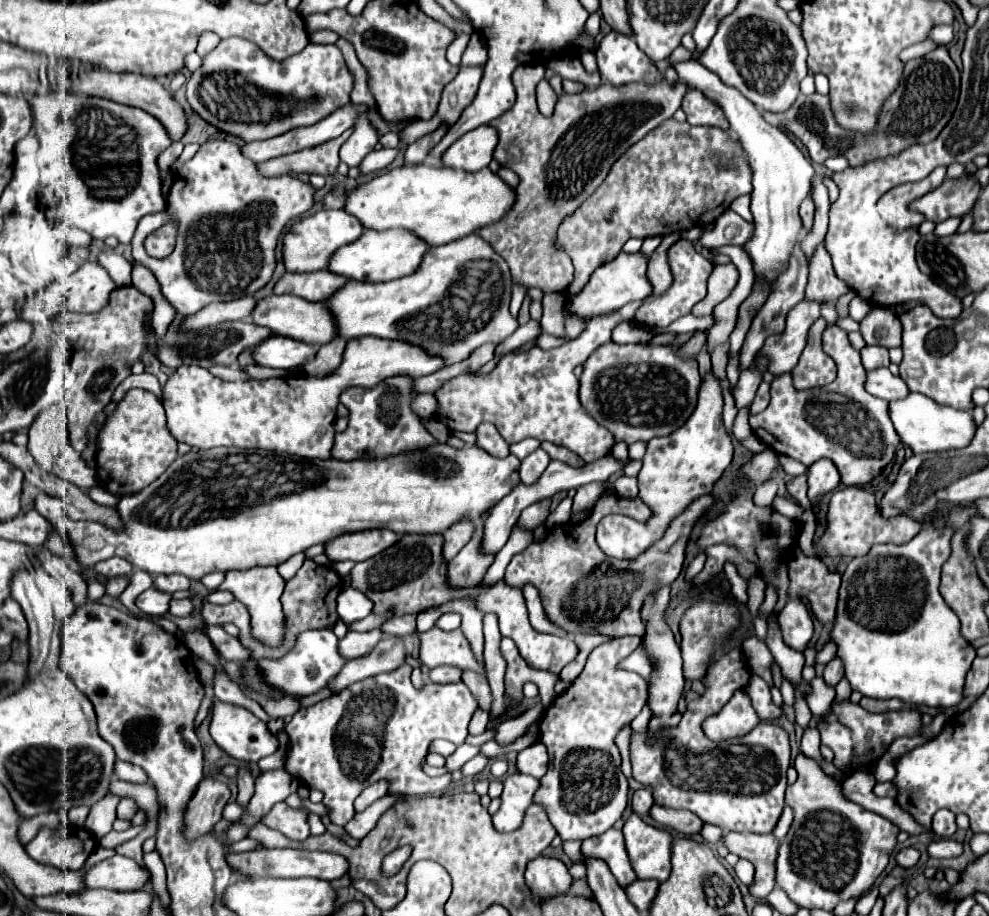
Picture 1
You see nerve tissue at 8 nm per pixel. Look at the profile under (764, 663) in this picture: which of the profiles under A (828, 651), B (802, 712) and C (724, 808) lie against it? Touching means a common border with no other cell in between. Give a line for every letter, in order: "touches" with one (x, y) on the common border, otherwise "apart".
A: apart
B: apart
C: touches (747, 661)

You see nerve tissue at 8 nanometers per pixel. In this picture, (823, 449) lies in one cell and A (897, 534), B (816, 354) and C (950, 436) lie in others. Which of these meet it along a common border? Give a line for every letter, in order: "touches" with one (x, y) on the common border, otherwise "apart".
A: touches (852, 485)
B: touches (829, 356)
C: touches (893, 425)

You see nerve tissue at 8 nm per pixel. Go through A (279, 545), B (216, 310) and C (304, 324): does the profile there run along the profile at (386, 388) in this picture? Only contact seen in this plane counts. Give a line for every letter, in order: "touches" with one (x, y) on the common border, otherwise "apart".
A: touches (383, 458)
B: apart
C: apart

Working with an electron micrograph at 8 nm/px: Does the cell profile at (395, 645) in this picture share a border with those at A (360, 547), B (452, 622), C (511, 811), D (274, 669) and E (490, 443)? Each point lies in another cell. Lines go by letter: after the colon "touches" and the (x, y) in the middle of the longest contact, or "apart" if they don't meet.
A: apart
B: apart
C: apart
D: touches (337, 673)
E: apart

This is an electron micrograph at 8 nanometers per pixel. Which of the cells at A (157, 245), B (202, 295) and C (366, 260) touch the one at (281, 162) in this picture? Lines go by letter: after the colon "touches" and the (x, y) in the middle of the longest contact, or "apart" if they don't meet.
A: apart
B: touches (271, 176)
C: apart

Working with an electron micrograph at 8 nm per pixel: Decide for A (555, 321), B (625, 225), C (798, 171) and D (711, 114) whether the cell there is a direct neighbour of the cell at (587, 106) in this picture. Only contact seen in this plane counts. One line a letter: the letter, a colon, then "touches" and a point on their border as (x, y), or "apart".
A: touches (554, 292)
B: touches (608, 173)
C: touches (683, 82)
D: touches (682, 97)

